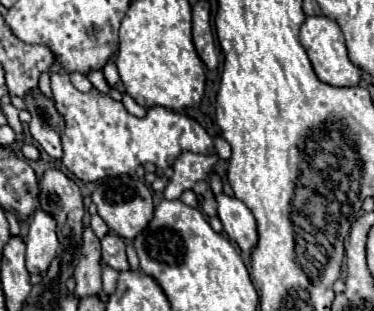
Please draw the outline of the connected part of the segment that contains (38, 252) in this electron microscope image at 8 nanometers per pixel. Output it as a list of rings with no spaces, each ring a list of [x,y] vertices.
[[[36,211],[26,239],[28,273],[46,273],[52,259],[56,257],[56,249],[58,249],[56,221],[48,213]]]

